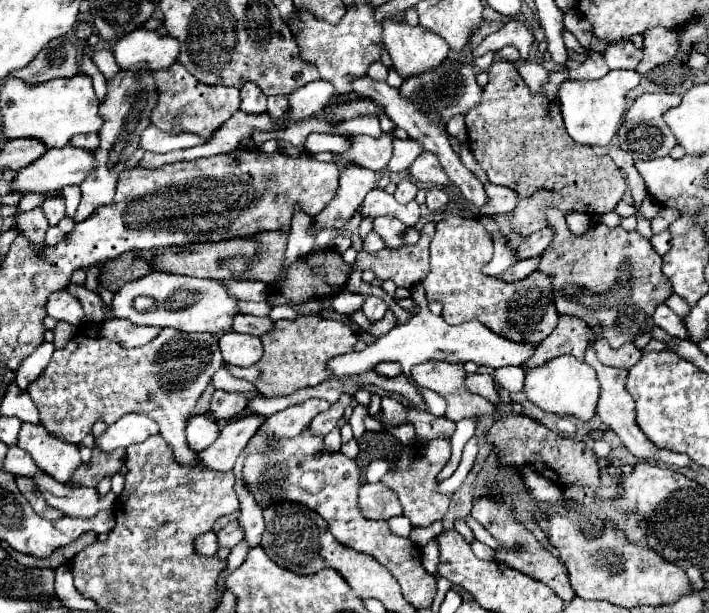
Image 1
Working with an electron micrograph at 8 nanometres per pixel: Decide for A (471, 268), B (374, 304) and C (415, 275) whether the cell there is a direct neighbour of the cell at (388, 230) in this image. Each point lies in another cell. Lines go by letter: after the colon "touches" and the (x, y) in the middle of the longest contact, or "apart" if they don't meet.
A: apart
B: apart
C: touches (394, 249)

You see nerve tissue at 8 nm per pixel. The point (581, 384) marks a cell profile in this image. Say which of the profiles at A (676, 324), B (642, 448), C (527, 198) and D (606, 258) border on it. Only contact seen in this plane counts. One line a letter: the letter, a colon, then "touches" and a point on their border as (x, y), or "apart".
A: apart
B: touches (599, 384)
C: apart
D: apart

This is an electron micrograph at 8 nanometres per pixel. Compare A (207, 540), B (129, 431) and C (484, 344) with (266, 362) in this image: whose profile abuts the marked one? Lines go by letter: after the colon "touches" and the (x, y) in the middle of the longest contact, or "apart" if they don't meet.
A: apart
B: apart
C: touches (334, 359)

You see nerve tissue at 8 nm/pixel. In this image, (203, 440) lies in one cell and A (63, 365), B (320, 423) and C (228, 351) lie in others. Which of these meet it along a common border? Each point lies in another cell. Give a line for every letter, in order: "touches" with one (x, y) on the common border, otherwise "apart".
A: touches (185, 436)
B: apart
C: apart

